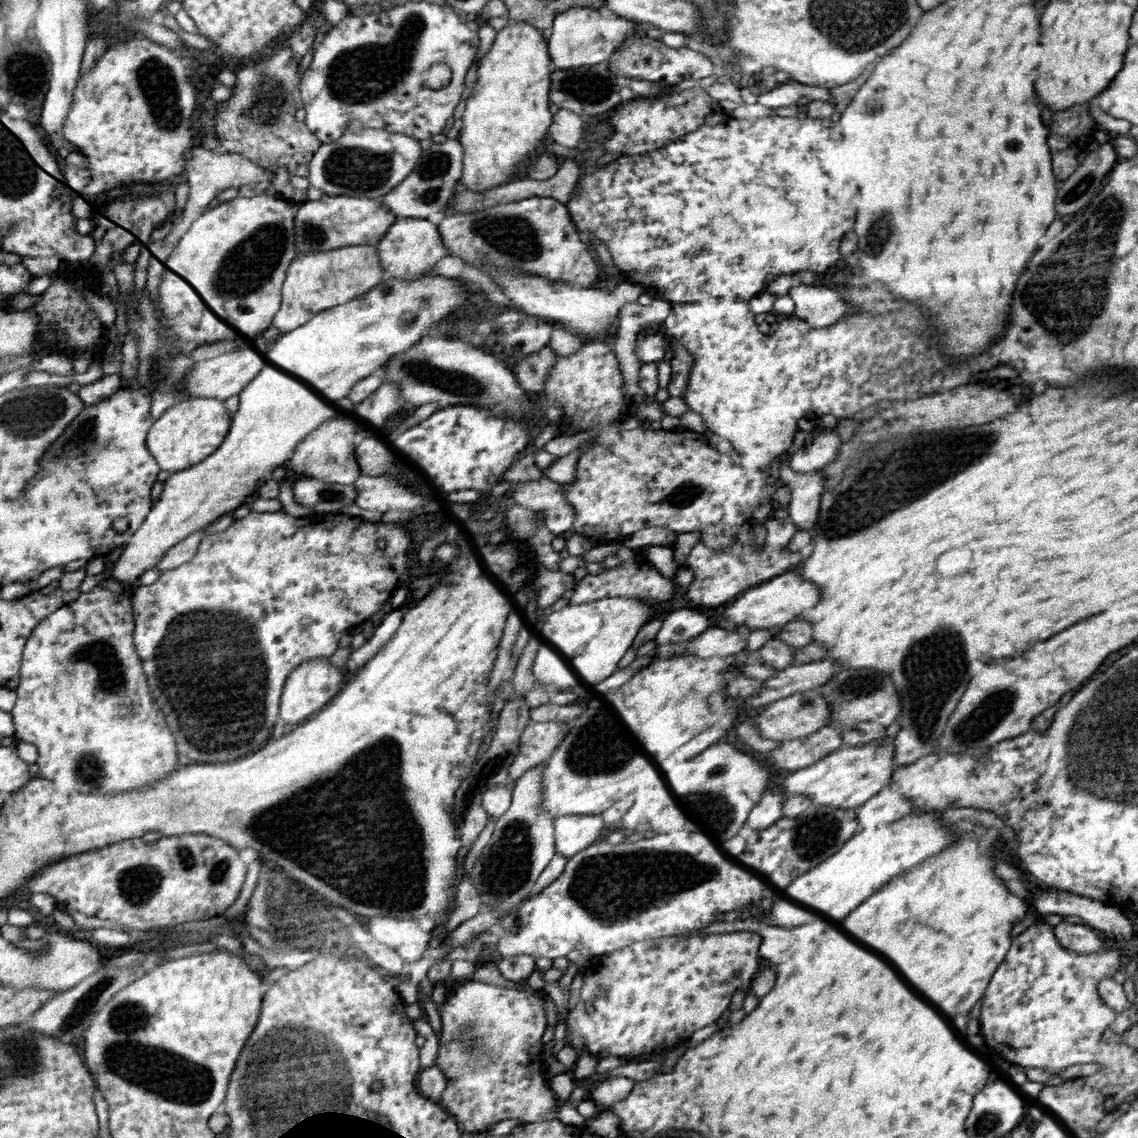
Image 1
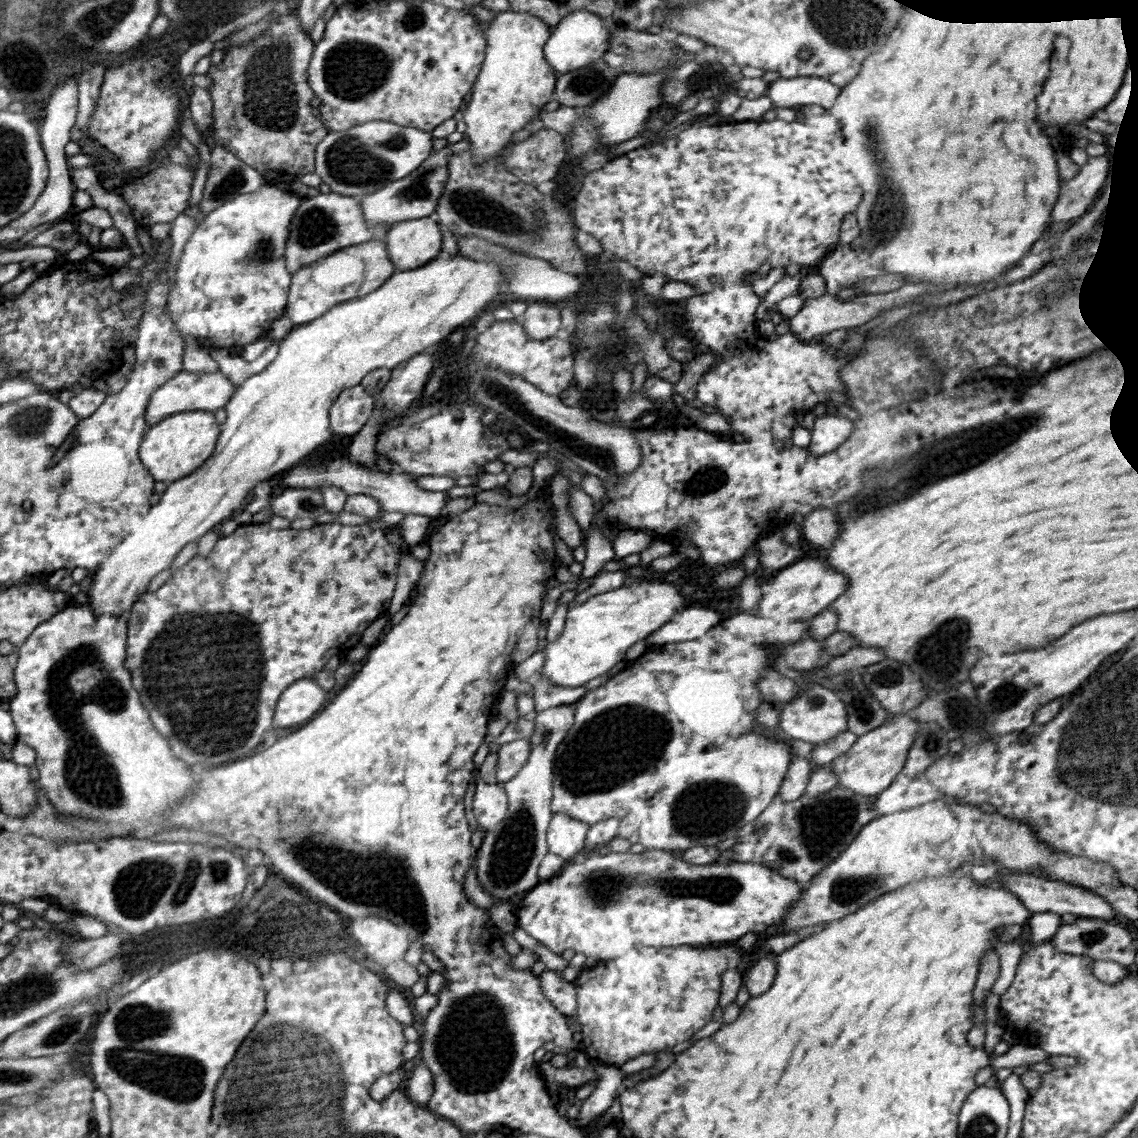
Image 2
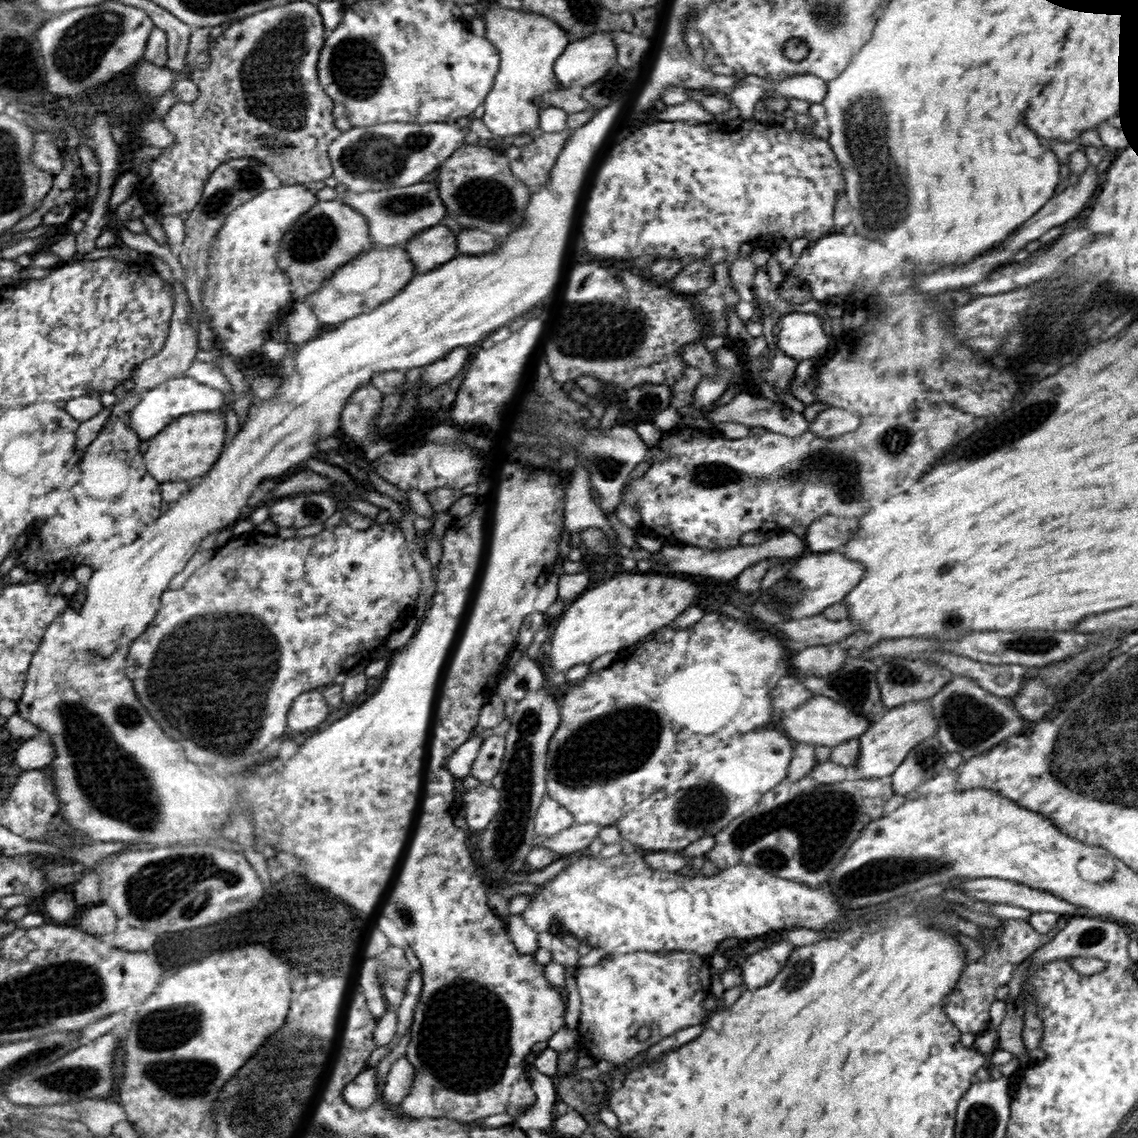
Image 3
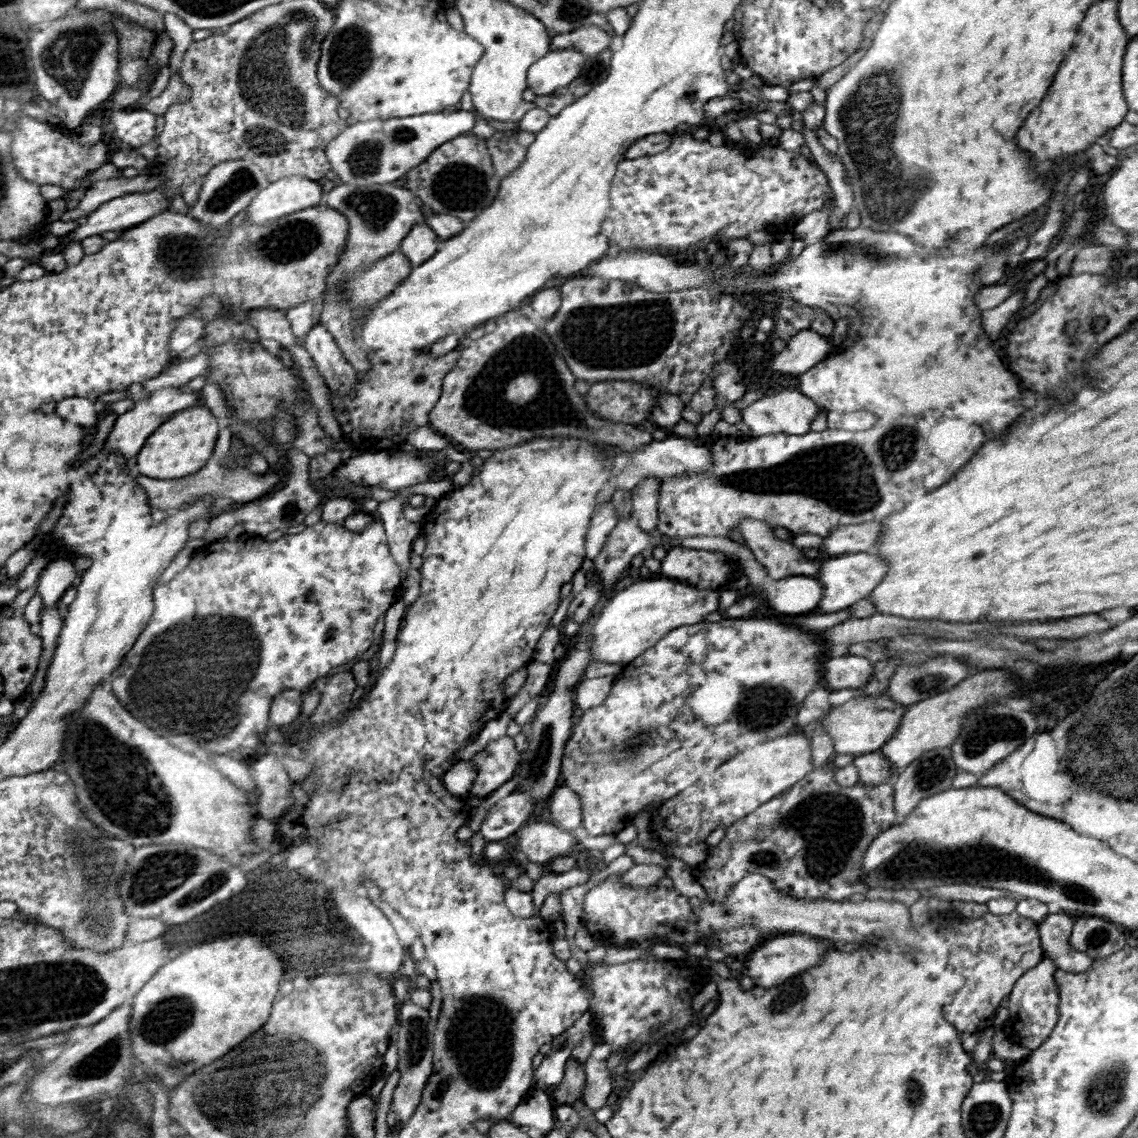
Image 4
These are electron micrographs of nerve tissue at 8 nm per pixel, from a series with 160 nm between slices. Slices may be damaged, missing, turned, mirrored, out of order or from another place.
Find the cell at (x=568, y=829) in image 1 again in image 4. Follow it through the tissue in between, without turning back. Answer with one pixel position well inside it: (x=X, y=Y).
(x=566, y=807)

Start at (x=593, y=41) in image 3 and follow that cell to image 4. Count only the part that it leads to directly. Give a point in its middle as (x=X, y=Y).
(x=556, y=70)

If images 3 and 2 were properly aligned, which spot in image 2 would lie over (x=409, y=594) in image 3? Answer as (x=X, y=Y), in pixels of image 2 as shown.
(x=392, y=588)

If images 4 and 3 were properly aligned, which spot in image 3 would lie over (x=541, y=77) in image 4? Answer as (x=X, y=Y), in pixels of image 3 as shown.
(x=560, y=83)

